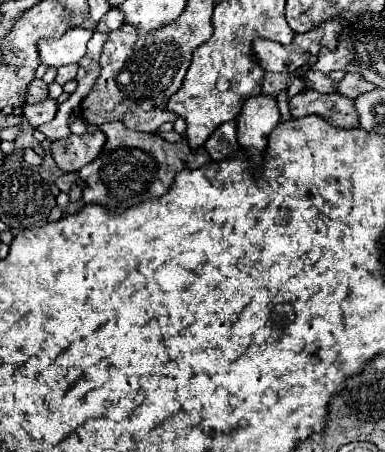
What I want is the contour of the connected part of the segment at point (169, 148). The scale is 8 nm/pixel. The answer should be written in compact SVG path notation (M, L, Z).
M105 122L99 130L107 136L107 142L101 154L87 166L79 170L79 178L85 182L83 202L85 204L103 204L111 210L135 206L147 198L163 196L179 170L183 168L201 168L211 162L205 150L193 152L185 138L181 142L167 142L159 134L135 132L125 128L121 122Z

